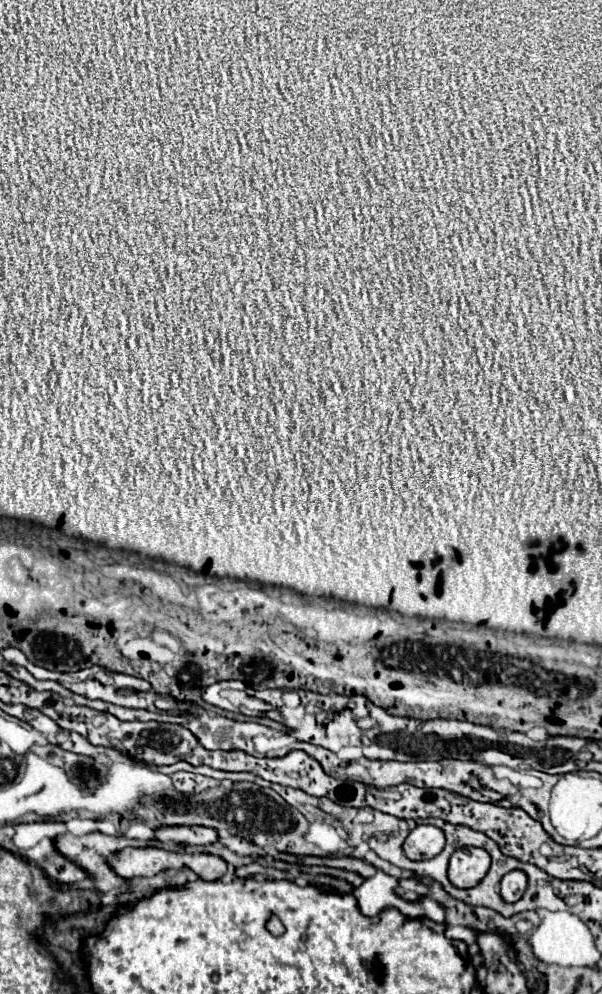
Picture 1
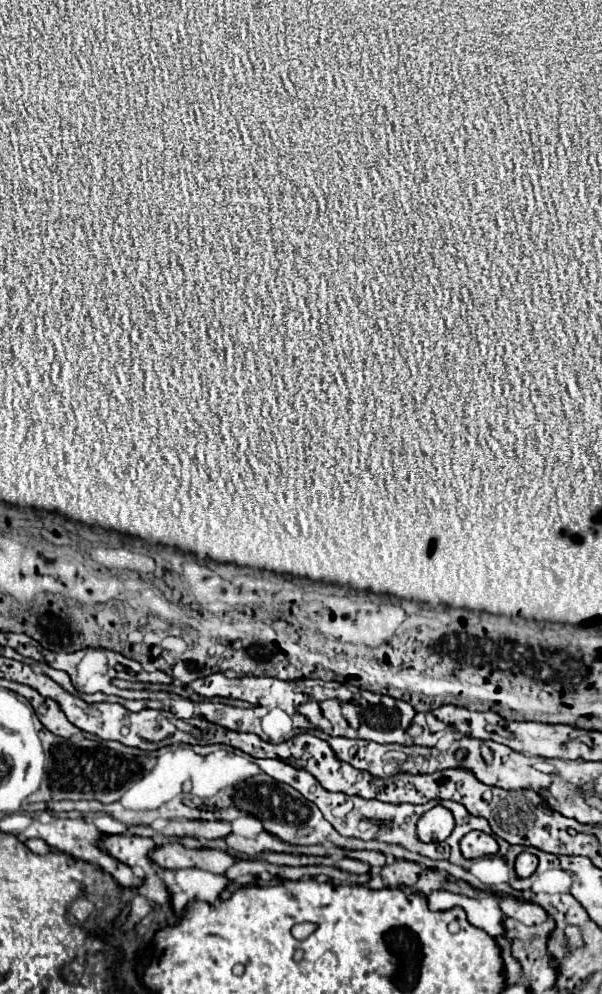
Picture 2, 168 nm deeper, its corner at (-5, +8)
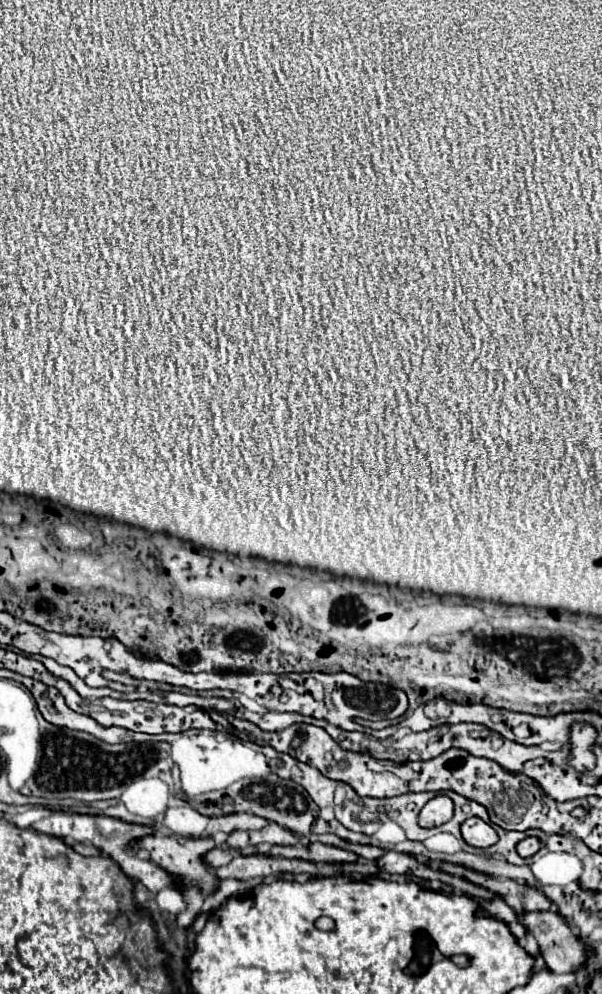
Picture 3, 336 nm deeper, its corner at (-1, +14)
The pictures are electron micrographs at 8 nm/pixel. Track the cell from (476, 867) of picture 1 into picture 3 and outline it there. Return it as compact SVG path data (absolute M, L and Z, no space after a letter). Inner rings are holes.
M468 818L462 824L462 836L470 846L476 846L476 848L488 848L498 842L496 830L480 818Z

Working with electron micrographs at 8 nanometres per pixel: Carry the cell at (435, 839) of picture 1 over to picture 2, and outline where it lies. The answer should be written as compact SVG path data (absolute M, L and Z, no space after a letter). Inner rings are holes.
M436 806L420 816L416 832L422 842L442 842L452 834L452 830L454 830L452 812L442 806Z

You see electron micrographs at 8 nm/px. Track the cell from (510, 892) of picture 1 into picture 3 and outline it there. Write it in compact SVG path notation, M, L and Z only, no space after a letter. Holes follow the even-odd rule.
M528 836L522 842L518 842L518 848L516 850L518 850L518 854L522 858L532 858L540 850L540 840L534 838L534 836Z

